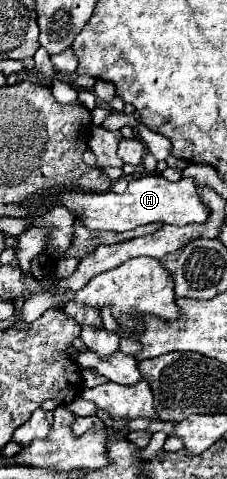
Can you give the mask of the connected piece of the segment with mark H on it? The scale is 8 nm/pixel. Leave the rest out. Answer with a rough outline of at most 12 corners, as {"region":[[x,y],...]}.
{"region":[[146,175],[114,191],[64,191],[56,205],[98,231],[204,223],[194,179]]}

